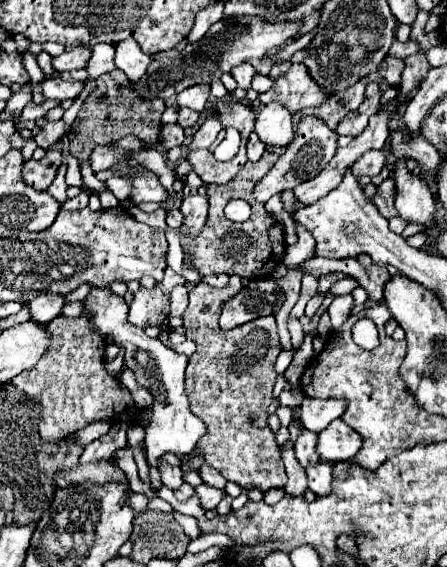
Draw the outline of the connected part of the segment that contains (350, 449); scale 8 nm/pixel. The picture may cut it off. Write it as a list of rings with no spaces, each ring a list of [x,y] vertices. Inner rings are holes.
[[[334,420],[318,434],[316,452],[326,462],[344,462],[354,458],[354,454],[362,448],[362,436],[350,428],[344,420]]]

